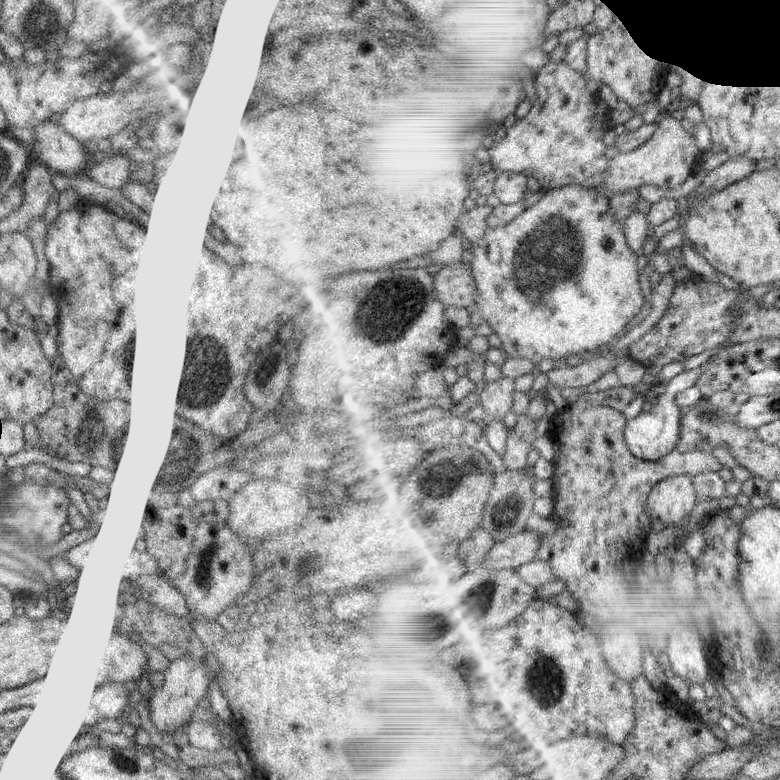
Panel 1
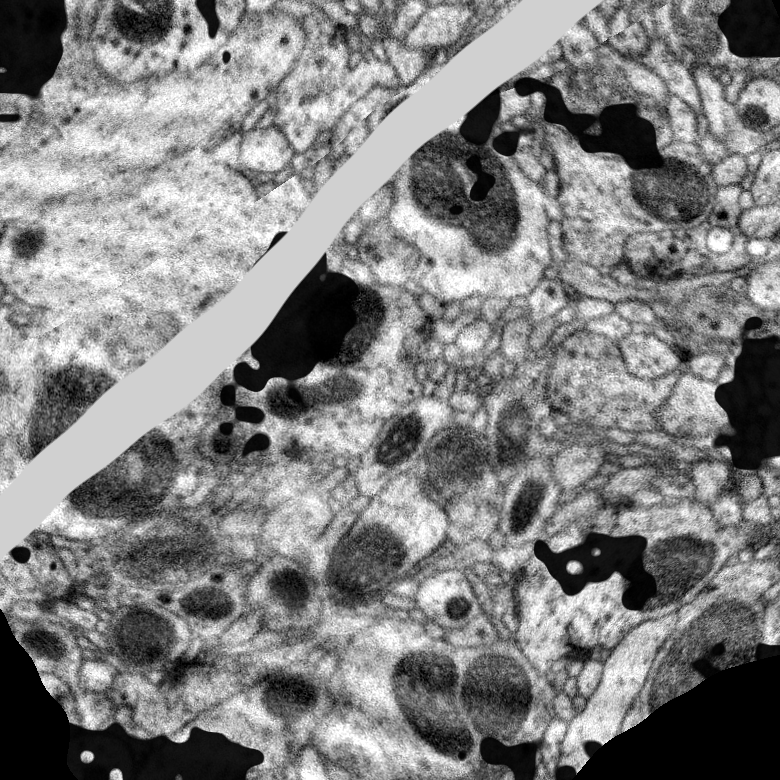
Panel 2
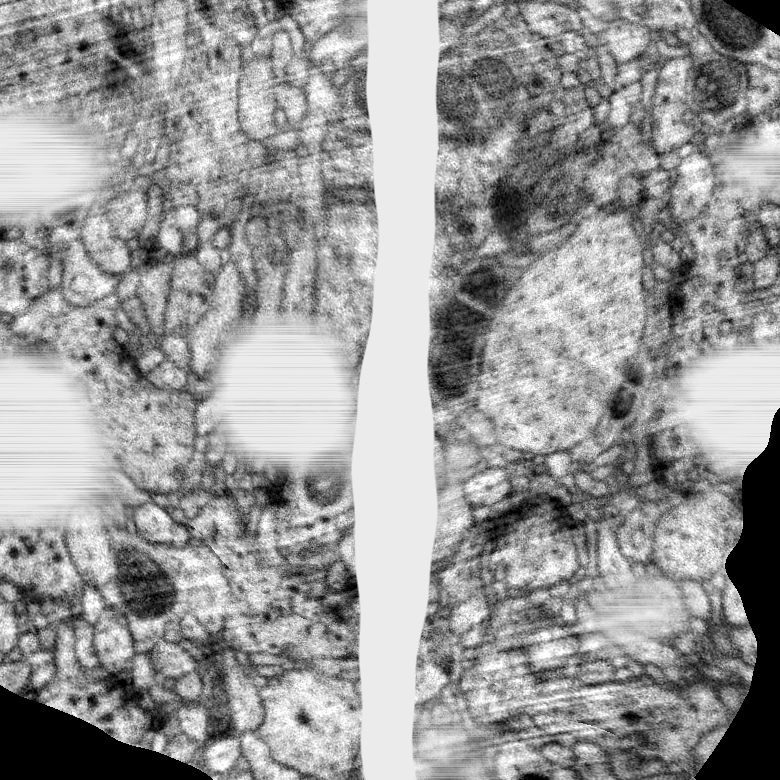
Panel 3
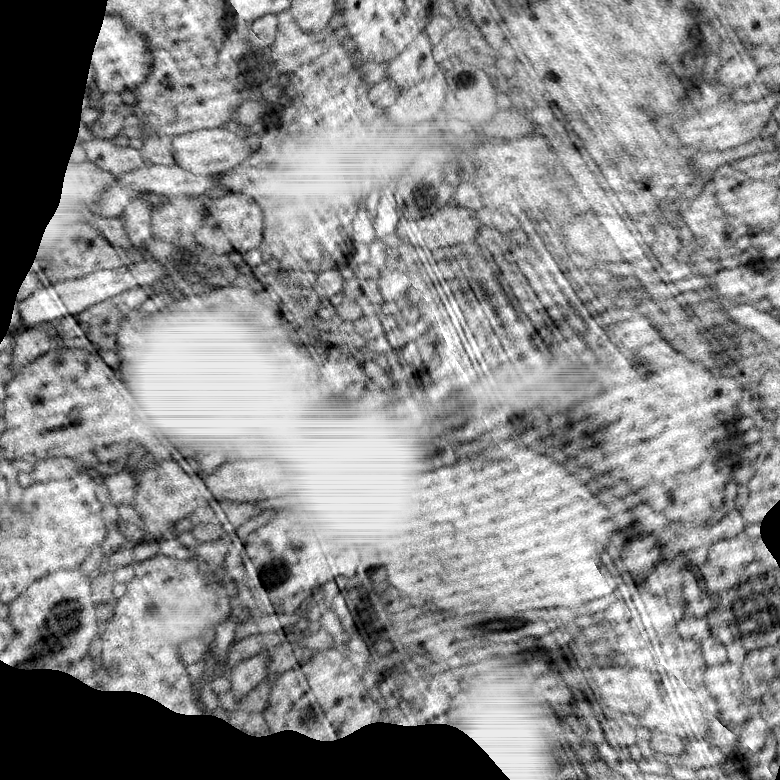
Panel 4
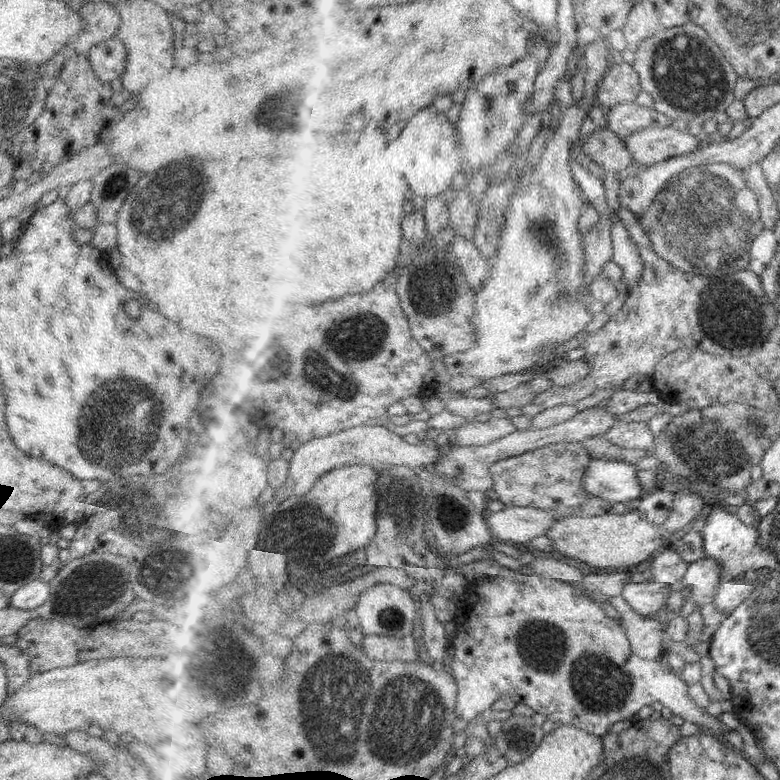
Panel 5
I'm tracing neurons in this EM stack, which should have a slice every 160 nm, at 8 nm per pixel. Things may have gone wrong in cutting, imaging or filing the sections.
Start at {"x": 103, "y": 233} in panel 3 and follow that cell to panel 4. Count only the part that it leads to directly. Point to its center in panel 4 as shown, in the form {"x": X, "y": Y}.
{"x": 421, "y": 101}

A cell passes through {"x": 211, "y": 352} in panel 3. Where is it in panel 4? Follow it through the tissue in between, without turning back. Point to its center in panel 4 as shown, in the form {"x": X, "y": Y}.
{"x": 449, "y": 224}

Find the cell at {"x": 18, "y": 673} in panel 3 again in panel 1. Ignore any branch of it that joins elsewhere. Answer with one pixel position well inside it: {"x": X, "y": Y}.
{"x": 708, "y": 426}

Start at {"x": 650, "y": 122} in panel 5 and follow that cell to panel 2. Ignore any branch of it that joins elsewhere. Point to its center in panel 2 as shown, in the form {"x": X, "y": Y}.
{"x": 407, "y": 14}

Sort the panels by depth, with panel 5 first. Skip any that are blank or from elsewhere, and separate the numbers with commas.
5, 2, 1, 4, 3

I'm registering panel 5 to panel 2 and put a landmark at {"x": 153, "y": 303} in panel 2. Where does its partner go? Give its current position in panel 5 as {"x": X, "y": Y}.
{"x": 199, "y": 327}

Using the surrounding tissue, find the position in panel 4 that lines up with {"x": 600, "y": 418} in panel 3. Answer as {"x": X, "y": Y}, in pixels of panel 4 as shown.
{"x": 421, "y": 599}

